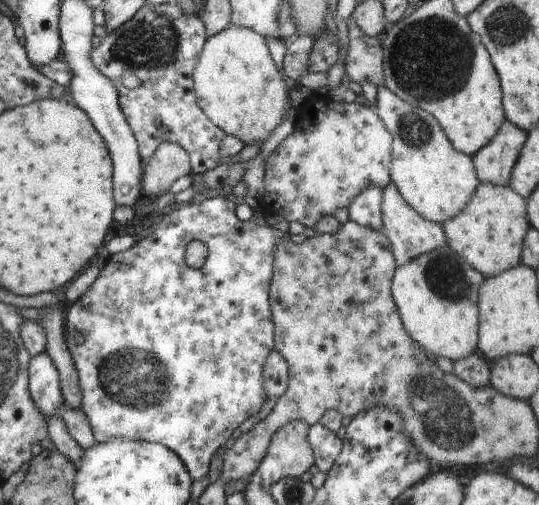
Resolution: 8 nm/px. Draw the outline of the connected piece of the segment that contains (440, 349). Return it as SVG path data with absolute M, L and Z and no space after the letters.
M447 242L434 251L422 254L408 263L397 266L391 281L391 296L398 308L404 329L409 336L424 348L434 360L445 356L453 362L478 352L479 311L478 292L484 278L462 256L452 250Z

